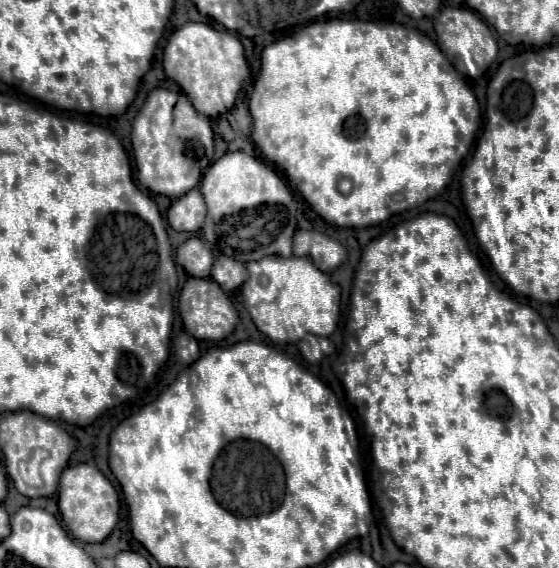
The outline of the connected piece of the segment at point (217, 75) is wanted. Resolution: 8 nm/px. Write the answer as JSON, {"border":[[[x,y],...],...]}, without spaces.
{"border":[[[187,22],[173,32],[164,49],[163,67],[165,75],[189,96],[195,110],[205,116],[219,116],[231,110],[249,72],[241,42],[231,32],[215,30],[203,22]]]}

